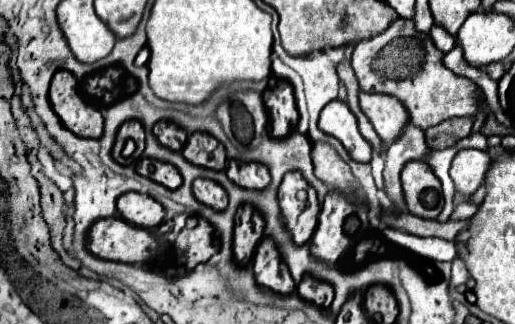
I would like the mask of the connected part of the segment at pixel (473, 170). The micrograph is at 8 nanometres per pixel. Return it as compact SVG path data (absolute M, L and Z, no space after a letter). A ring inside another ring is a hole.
M475 148L459 150L449 168L455 188L461 194L467 194L467 196L473 194L483 184L489 164L491 164L491 158L483 150L475 150Z

